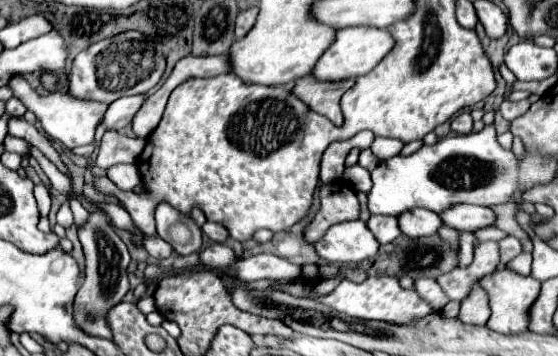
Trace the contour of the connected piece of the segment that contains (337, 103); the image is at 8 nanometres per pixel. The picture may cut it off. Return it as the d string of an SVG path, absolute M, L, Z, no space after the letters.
M305 76L297 80L293 94L301 98L313 112L329 118L335 126L343 124L341 114L341 96L353 88L355 80L341 80L341 82L317 82L313 76Z

